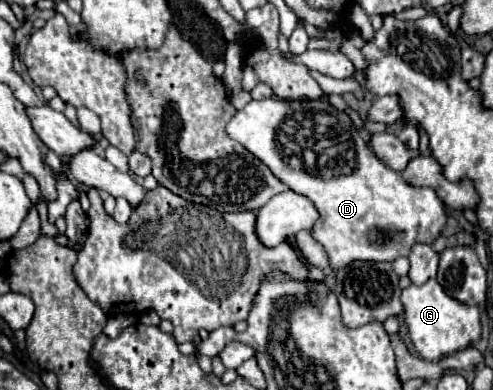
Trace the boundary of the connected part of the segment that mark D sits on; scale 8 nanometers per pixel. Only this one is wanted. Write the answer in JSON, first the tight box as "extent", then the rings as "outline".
{"extent":[226,99,446,269],"outline":[[[324,99],[250,101],[230,119],[226,133],[258,157],[288,189],[314,203],[320,217],[310,235],[326,249],[332,269],[342,269],[352,261],[408,257],[414,243],[432,243],[446,225],[444,203],[436,191],[408,185],[398,171],[372,153],[350,117]]]}

